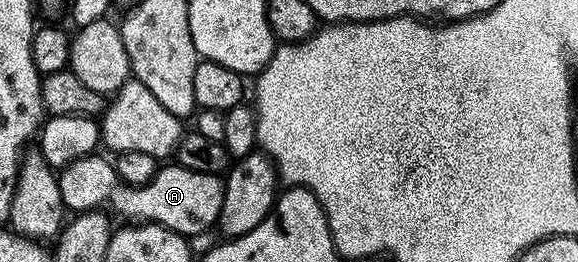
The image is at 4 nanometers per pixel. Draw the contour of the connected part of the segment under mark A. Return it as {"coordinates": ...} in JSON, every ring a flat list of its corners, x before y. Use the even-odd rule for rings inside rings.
{"coordinates":[[90,155,75,159,71,164,64,166,57,173,57,182,59,183,59,195,61,201,65,204,66,210,72,211,74,214,84,213,86,211,97,211,102,208,101,205,105,200,109,200,108,208,114,214,118,213,124,220,129,223,152,223,162,225,171,231,182,235,190,235,189,233,201,233,204,229,209,229,218,224,219,214,223,207,223,195,225,194,224,180,215,173,200,173,199,171,191,171,184,169,176,163,169,163,166,167,158,168,155,179,151,179,151,183,146,185,126,185,119,183,117,180,117,170,105,157,97,157,98,155]]}

